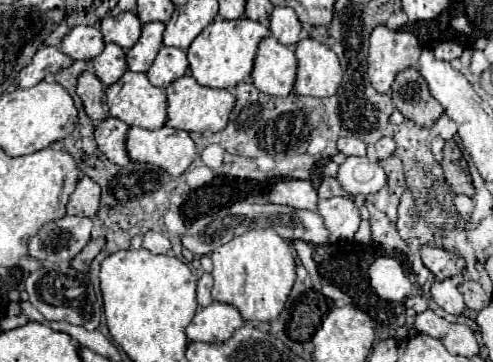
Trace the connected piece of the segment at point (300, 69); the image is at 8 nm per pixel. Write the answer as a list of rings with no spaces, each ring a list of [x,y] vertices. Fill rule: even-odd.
[[[303,38],[297,44],[295,56],[297,56],[297,78],[293,86],[295,94],[325,98],[337,92],[343,78],[343,70],[331,48],[313,38]]]

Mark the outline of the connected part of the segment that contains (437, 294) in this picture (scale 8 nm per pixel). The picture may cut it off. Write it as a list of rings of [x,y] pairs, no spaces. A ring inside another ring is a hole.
[[[447,278],[443,282],[433,282],[431,284],[431,298],[437,306],[441,306],[449,314],[461,314],[465,310],[465,302],[461,292],[457,290],[457,284]]]

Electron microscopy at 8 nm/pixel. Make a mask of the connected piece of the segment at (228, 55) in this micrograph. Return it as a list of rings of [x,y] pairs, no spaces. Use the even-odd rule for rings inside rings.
[[[215,18],[193,40],[193,44],[187,50],[191,76],[197,80],[197,84],[207,86],[207,88],[227,88],[227,90],[235,88],[239,82],[249,80],[257,46],[267,34],[269,34],[269,30],[265,26],[261,26],[259,22],[253,22],[249,18],[239,18],[239,20]]]

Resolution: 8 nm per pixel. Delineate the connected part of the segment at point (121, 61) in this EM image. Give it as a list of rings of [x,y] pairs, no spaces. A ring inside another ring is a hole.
[[[107,44],[105,50],[97,58],[93,58],[91,62],[93,62],[95,76],[101,80],[103,86],[117,82],[123,76],[123,72],[127,70],[125,50],[117,44]]]

